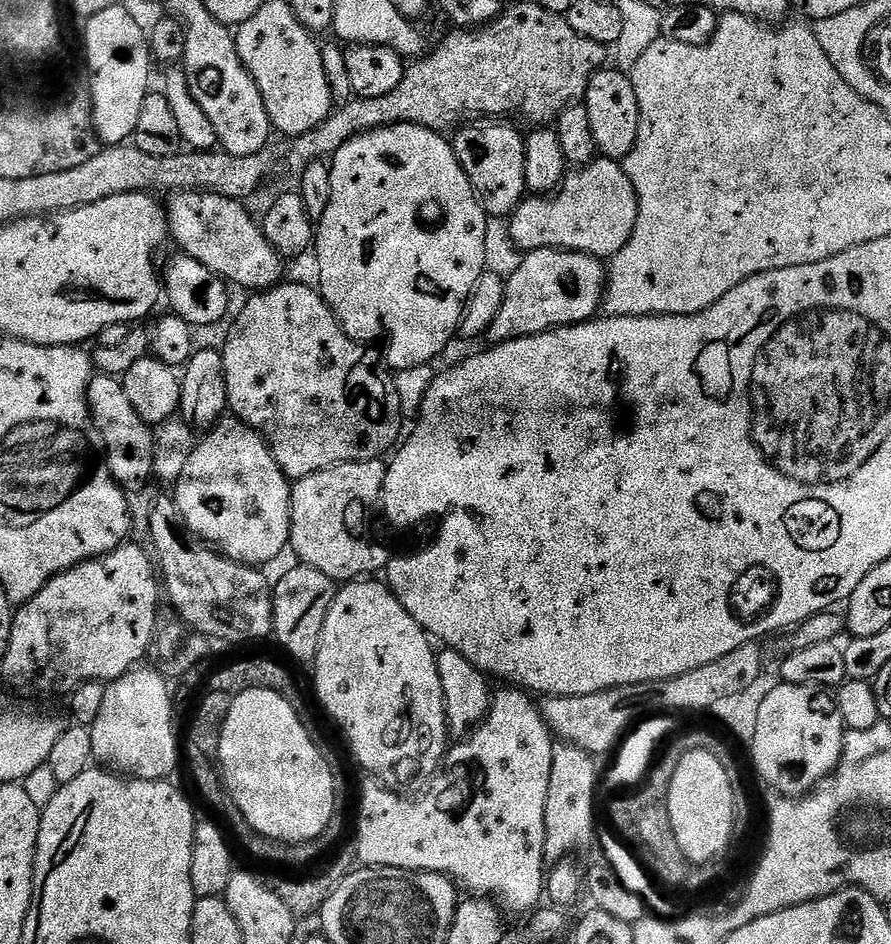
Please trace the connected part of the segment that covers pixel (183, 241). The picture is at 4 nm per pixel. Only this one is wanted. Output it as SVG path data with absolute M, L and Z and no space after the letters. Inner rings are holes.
M174 192L167 197L166 215L171 239L183 255L202 262L215 276L240 288L267 290L281 283L285 261L264 237L263 227L238 200L213 192Z

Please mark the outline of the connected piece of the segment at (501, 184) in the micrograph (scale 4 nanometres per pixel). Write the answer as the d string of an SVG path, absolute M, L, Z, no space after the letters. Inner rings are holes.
M492 122L489 128L464 128L455 133L456 157L470 178L470 186L476 191L480 205L489 217L511 217L516 207L524 203L528 192L526 182L525 137L508 122Z

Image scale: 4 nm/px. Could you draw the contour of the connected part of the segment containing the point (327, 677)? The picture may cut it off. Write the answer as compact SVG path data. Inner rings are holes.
M348 582L337 591L336 601L330 606L326 614L326 626L322 626L322 638L320 639L320 649L314 661L316 668L316 696L320 699L320 704L336 719L338 727L344 731L344 736L348 739L348 748L352 751L352 756L369 772L369 777L375 778L383 787L391 790L408 790L411 784L416 784L419 780L427 781L440 771L444 757L450 747L450 729L448 727L448 715L444 705L444 695L442 694L442 678L438 678L438 666L436 658L437 649L432 649L433 641L414 618L398 602L398 598L392 593L391 588L383 583L376 582Z

